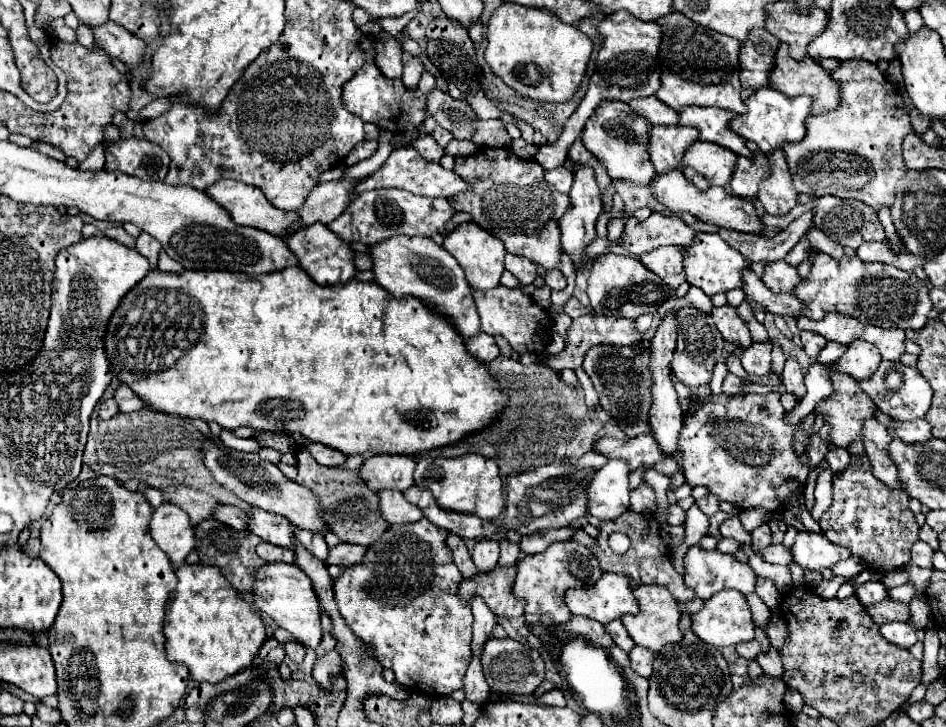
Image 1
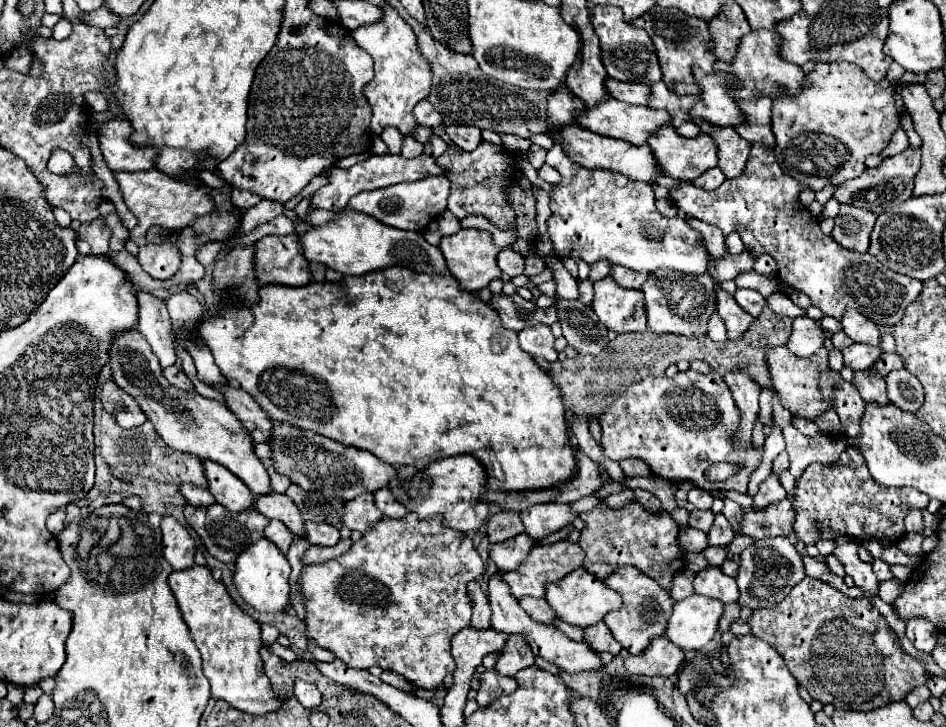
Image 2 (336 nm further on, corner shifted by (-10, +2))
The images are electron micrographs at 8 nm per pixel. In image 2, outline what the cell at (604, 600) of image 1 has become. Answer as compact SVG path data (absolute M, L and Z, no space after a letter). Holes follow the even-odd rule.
M579 568L573 570L571 574L567 574L565 578L561 578L559 582L547 584L547 596L545 600L551 604L551 608L555 610L555 614L569 624L587 628L587 626L595 626L597 622L601 622L605 618L607 612L611 610L619 610L623 600L619 596L619 592L607 588L607 584L599 578L595 578L595 574Z

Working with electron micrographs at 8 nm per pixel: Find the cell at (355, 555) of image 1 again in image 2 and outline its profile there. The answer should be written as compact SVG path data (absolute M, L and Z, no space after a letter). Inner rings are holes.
M339 540L337 546L331 546L331 548L325 548L325 546L309 546L307 554L303 556L303 562L307 564L323 564L331 558L337 558L341 556L347 548L351 548L351 540Z

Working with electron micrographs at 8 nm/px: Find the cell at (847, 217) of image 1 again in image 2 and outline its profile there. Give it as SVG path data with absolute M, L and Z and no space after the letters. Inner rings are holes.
M841 204L841 210L835 218L835 226L831 238L839 242L847 250L867 252L869 250L869 234L875 226L875 214L851 204Z

